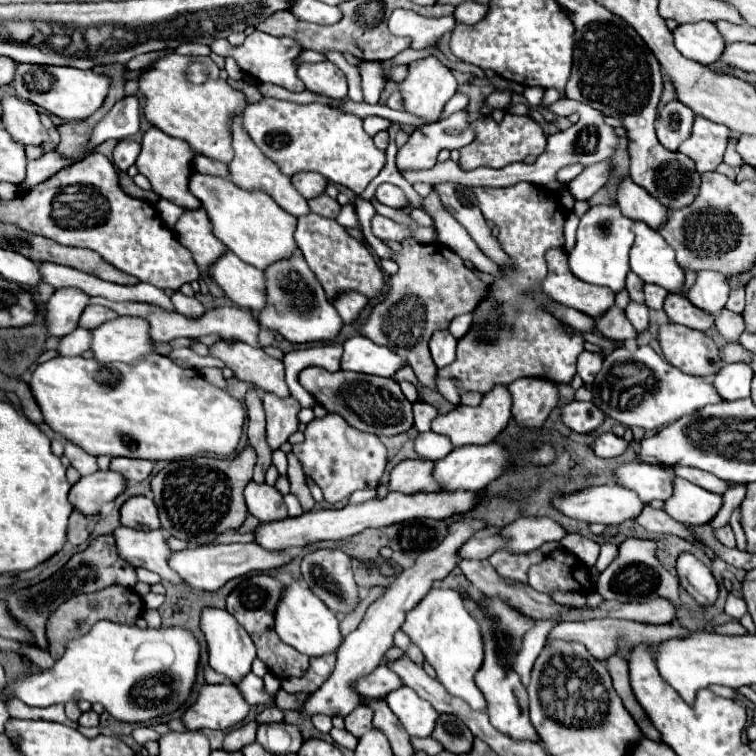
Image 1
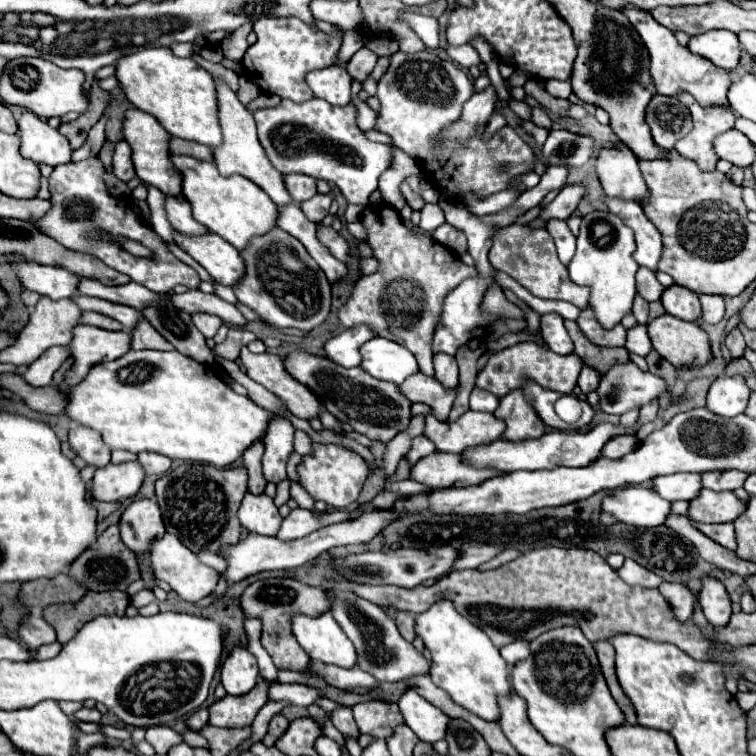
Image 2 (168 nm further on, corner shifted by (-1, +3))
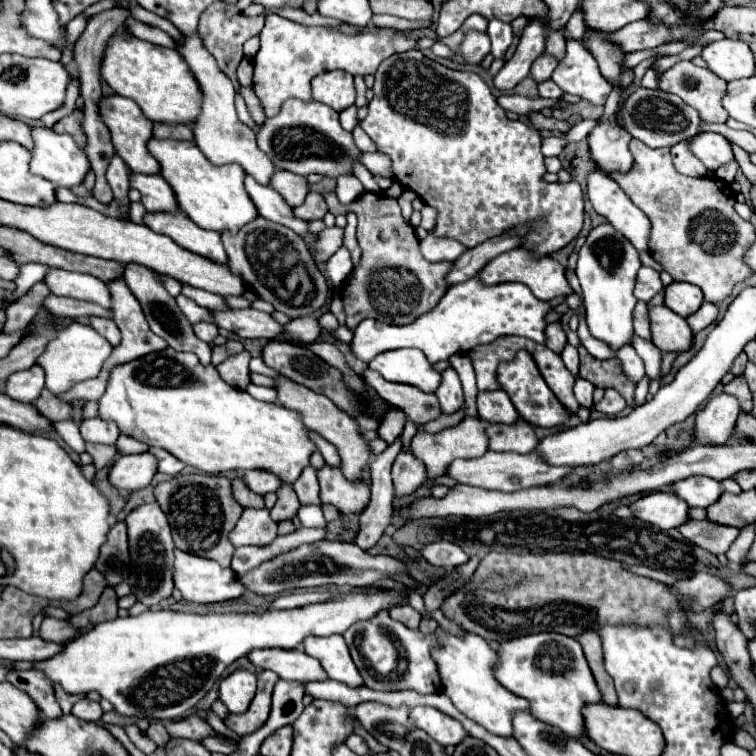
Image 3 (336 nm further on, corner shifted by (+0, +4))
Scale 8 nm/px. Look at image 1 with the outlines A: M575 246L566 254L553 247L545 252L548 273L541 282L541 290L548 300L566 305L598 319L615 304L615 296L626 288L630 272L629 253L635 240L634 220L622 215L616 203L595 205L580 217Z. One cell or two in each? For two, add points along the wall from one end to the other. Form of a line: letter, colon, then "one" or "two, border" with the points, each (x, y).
A: two, border (568, 254), (568, 267), (578, 278), (592, 284), (607, 287), (615, 294)

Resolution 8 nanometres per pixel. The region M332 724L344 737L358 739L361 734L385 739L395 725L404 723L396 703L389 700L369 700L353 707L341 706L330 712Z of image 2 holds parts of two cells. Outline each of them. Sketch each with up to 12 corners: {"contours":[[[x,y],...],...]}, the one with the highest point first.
{"contours":[[[396,703],[351,707],[361,734],[385,739],[404,723]],[[339,705],[329,715],[344,737],[361,736],[351,707]]]}

